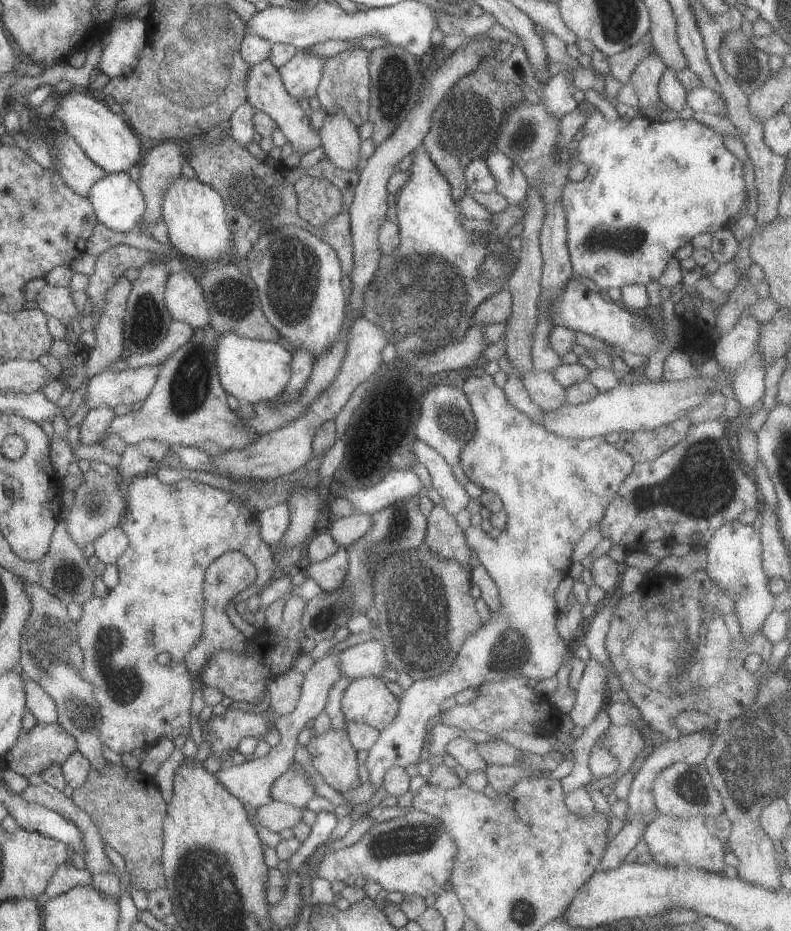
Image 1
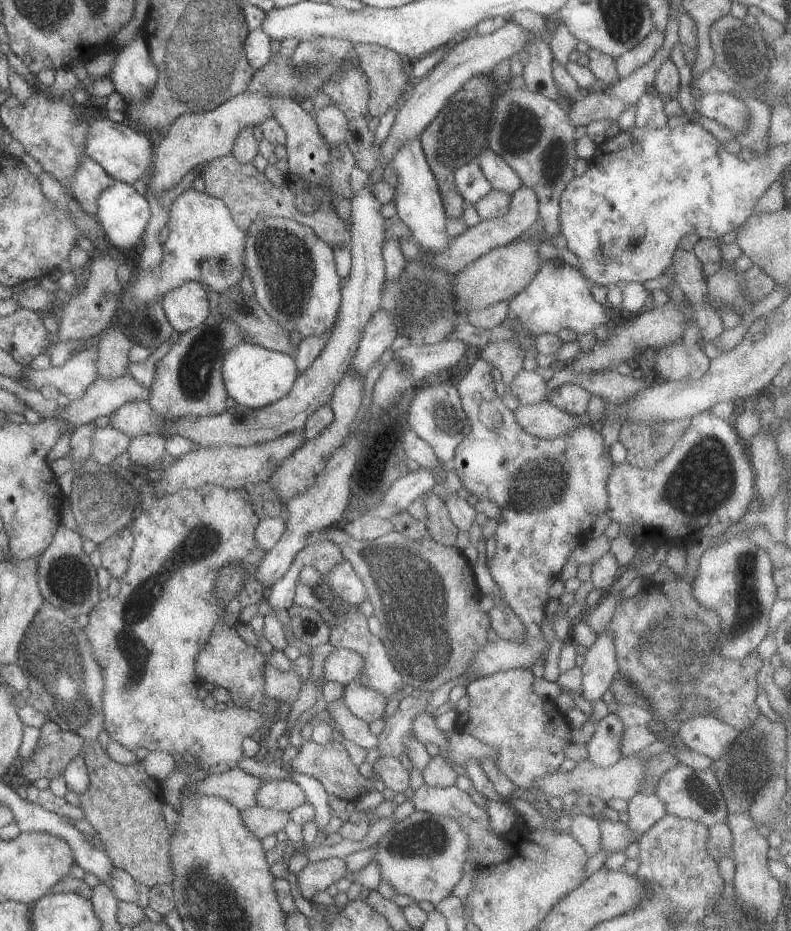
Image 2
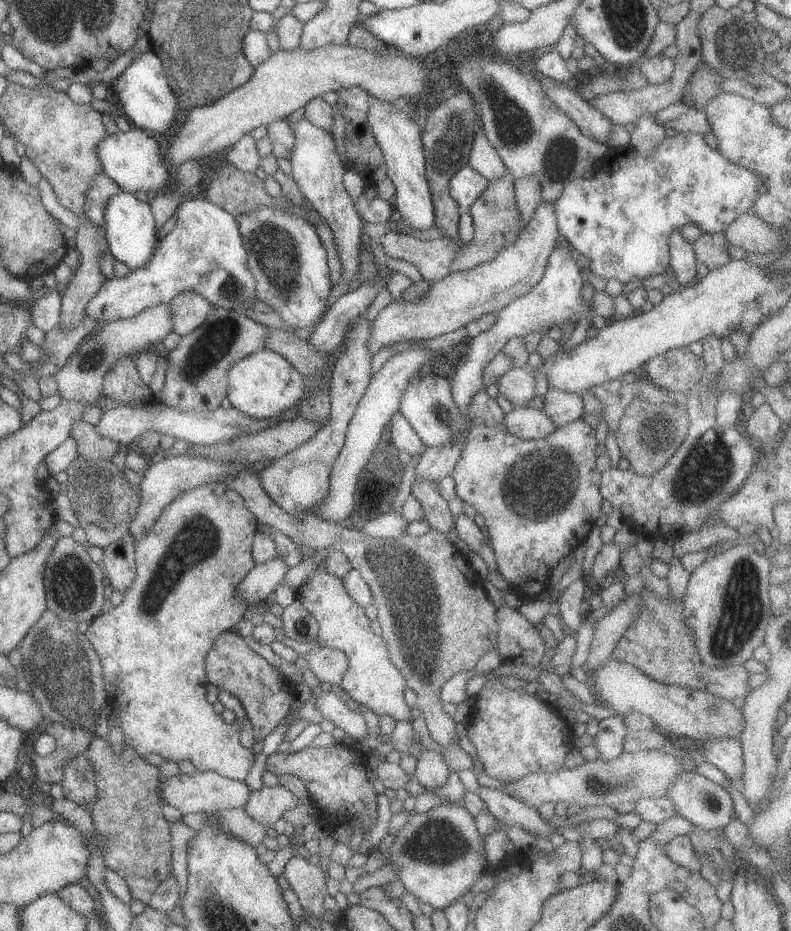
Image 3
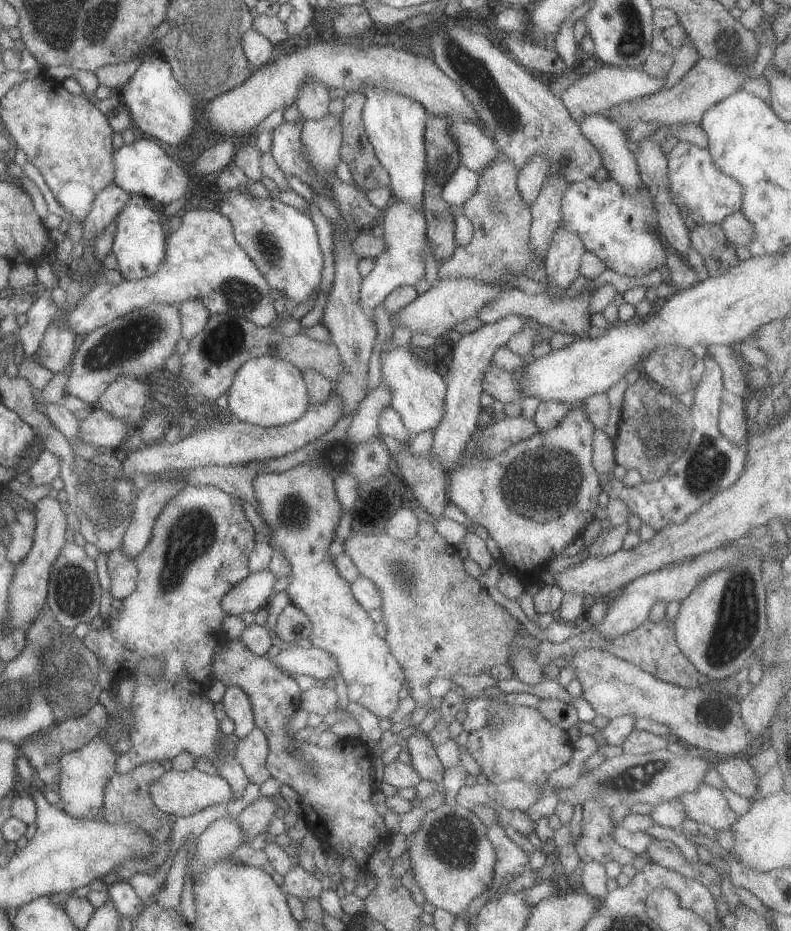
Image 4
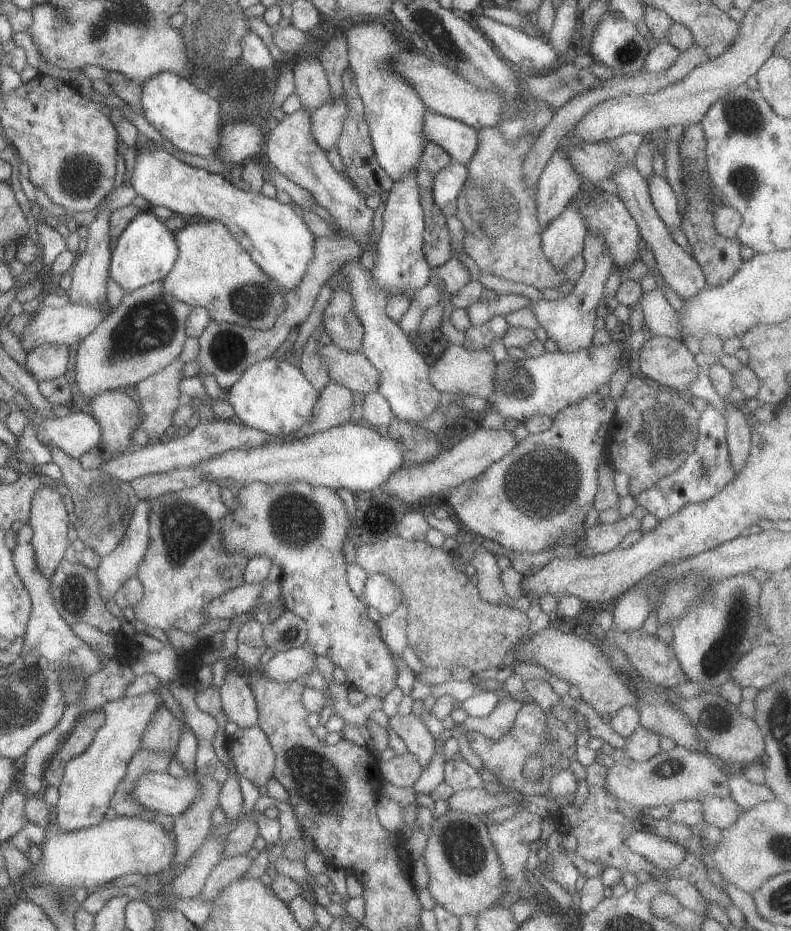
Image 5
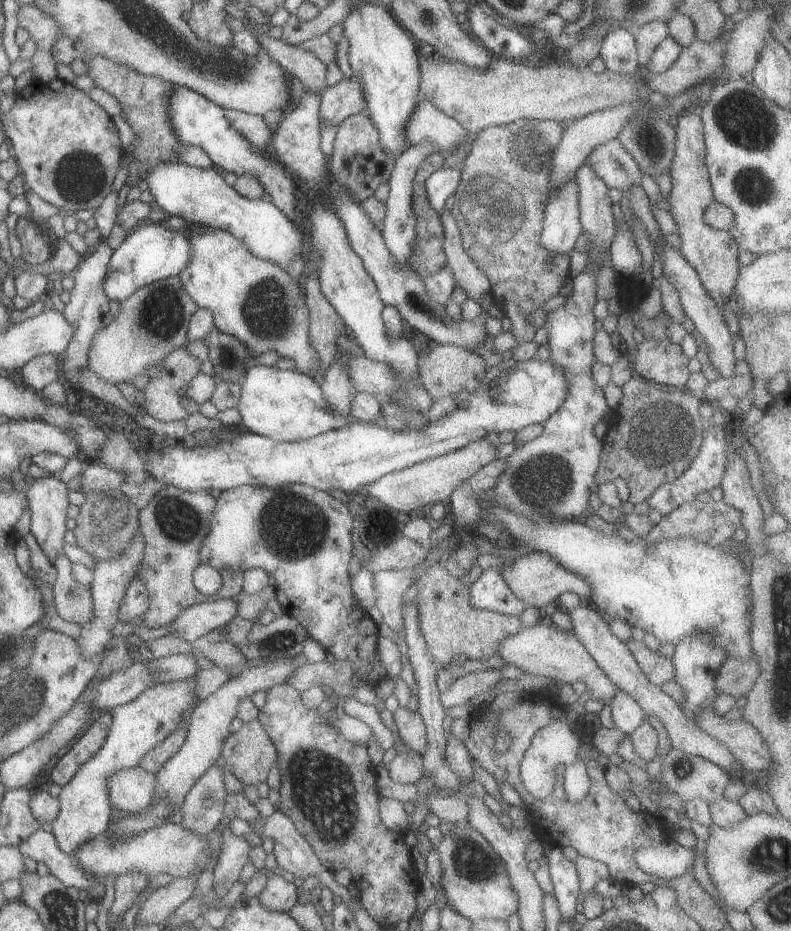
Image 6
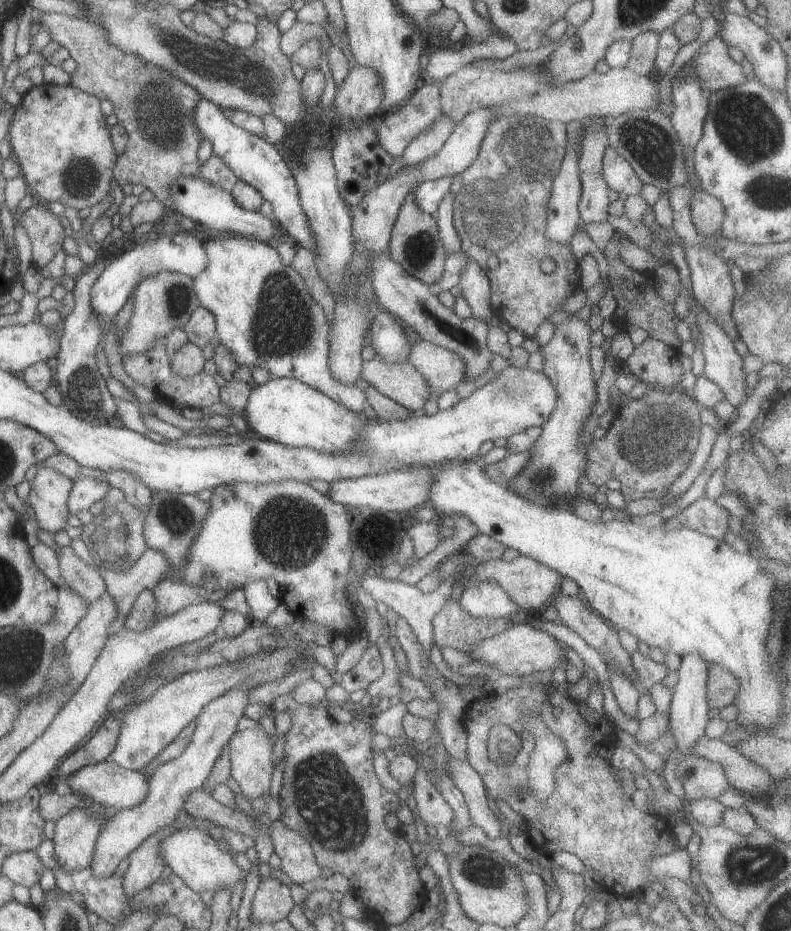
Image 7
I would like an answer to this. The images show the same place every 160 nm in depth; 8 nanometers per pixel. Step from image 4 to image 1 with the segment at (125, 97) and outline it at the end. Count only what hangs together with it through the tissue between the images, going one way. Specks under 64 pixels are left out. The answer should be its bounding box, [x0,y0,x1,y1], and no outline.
[94,17,146,78]

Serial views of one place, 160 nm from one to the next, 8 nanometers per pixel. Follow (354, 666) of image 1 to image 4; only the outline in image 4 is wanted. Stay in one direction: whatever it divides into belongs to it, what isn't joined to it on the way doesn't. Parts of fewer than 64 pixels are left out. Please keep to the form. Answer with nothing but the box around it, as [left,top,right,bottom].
[271,644,338,679]

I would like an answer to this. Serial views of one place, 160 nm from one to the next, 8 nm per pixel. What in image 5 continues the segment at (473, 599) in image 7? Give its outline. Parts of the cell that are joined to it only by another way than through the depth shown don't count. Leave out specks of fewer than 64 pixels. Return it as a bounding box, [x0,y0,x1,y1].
[469,546,529,612]

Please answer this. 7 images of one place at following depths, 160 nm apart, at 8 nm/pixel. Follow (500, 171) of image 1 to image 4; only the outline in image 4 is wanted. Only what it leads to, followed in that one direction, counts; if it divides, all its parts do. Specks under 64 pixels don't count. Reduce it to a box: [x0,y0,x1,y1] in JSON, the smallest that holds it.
[448,120,498,172]

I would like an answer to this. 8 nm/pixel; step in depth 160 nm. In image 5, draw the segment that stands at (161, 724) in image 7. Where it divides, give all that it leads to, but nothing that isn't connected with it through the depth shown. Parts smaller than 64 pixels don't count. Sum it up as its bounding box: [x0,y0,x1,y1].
[53,691,163,832]

